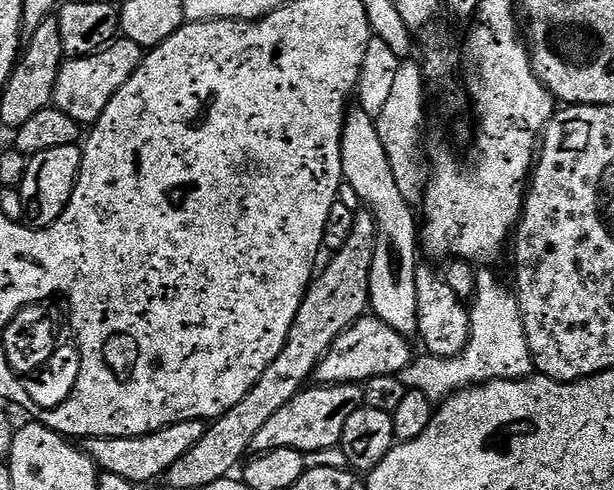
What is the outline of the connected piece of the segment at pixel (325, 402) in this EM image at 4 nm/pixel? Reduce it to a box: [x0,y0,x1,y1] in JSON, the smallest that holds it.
[251,385,364,455]

